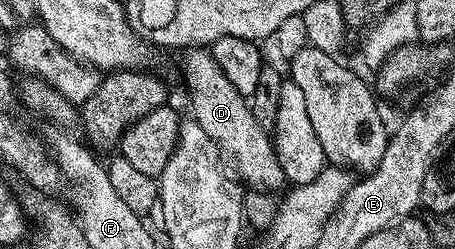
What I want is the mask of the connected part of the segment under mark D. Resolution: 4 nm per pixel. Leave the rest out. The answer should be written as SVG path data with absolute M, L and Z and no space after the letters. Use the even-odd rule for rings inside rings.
M188 48L182 55L181 69L185 87L189 90L189 103L193 106L192 119L203 128L207 137L211 137L211 141L215 141L215 145L219 145L221 154L231 164L242 184L270 193L280 192L287 183L281 162L277 160L270 132L255 121L248 98L241 95L235 85L231 85L208 48Z

